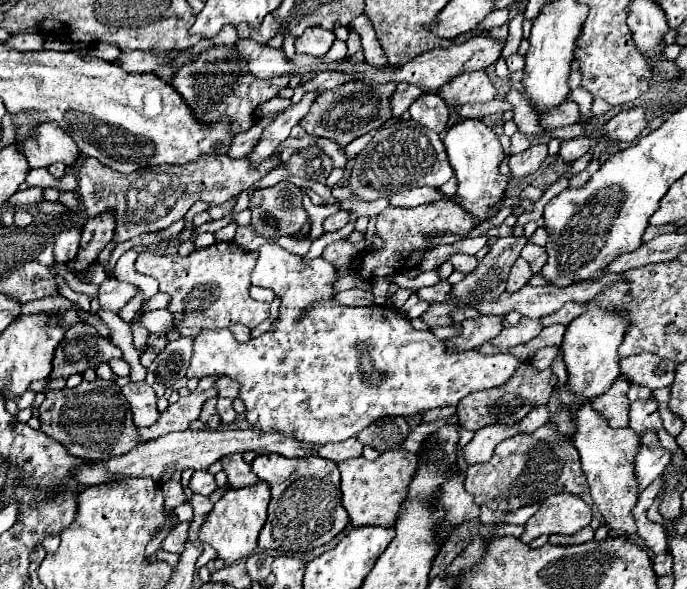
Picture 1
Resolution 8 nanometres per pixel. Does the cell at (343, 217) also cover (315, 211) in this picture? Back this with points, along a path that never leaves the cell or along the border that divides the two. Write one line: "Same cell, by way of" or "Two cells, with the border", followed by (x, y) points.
Two cells, with the border (325, 232), (323, 230), (324, 219), (326, 219), (326, 217), (335, 215), (336, 213), (338, 213), (338, 211), (341, 210)

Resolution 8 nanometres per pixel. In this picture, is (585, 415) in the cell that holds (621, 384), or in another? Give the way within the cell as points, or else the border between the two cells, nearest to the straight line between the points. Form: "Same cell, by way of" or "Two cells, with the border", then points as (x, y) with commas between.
Two cells, with the border (591, 404), (594, 411), (605, 417), (605, 420), (608, 420), (610, 427), (626, 428), (629, 426)

